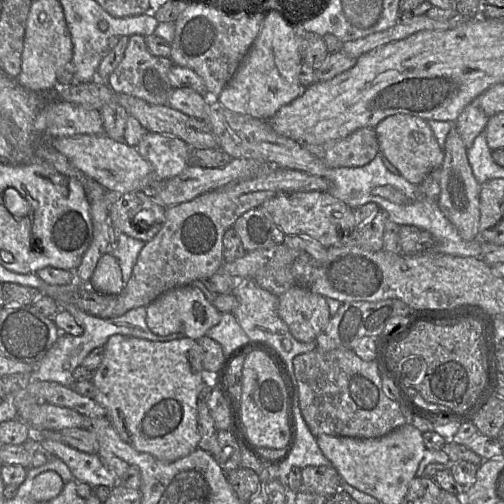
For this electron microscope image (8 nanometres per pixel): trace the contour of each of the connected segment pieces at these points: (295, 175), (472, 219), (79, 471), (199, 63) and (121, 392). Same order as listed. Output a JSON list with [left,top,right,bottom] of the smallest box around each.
[[101,167,330,318],[438,124,481,240],[40,439,118,489],[169,4,264,99],[91,334,208,462]]

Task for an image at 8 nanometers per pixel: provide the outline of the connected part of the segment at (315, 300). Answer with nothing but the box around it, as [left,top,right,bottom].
[277,286,331,343]

